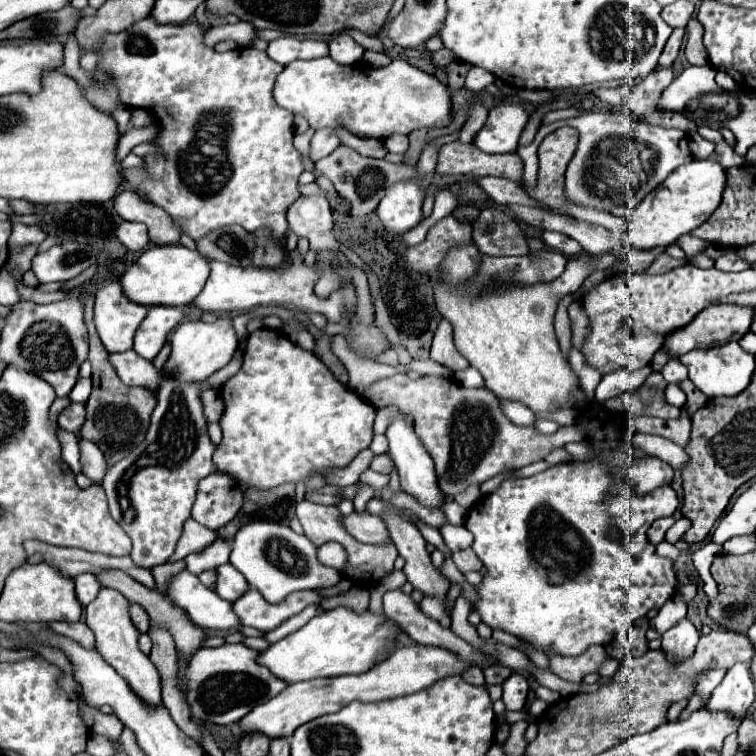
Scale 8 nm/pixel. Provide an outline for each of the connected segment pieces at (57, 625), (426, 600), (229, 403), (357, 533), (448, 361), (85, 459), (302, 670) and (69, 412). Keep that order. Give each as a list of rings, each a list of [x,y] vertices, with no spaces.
[[[53,621],[51,625],[49,625],[55,633],[59,633],[59,635],[65,635],[65,637],[69,637],[69,639],[75,639],[79,645],[83,645],[85,649],[93,649],[95,647],[95,635],[93,635],[93,631],[85,625],[85,623],[81,623],[81,621],[77,621],[77,623],[67,623],[67,621]]]
[[[423,597],[421,607],[423,607],[423,613],[431,615],[433,619],[437,619],[443,627],[449,627],[451,625],[449,615],[445,613],[445,605],[443,605],[443,601],[439,597]]]
[[[257,329],[247,339],[243,367],[221,387],[225,411],[221,415],[223,441],[213,453],[213,463],[221,473],[231,475],[243,487],[267,491],[283,483],[303,485],[305,493],[315,493],[327,485],[329,469],[347,467],[355,455],[369,447],[373,439],[373,419],[377,409],[339,383],[333,373],[311,353],[291,343],[281,331]]]
[[[351,513],[351,515],[343,517],[343,525],[361,543],[371,543],[371,545],[391,543],[387,525],[383,523],[381,517],[375,517],[371,513],[363,513],[363,515]]]
[[[441,319],[439,327],[435,331],[433,345],[431,345],[431,359],[437,361],[439,365],[451,369],[453,373],[469,367],[467,359],[461,353],[457,353],[455,345],[453,345],[453,329],[447,319]]]
[[[79,439],[79,449],[81,449],[83,473],[93,481],[101,481],[107,471],[107,463],[105,463],[103,453],[97,449],[95,443],[91,443],[87,439]]]
[[[337,607],[313,617],[299,631],[259,651],[257,663],[265,665],[275,677],[285,679],[285,683],[365,673],[385,647],[395,645],[397,629],[399,625],[383,615],[373,615],[371,611],[359,615],[347,607]]]
[[[71,403],[71,407],[63,409],[59,415],[59,427],[71,433],[77,433],[83,421],[85,421],[85,405],[81,403]]]

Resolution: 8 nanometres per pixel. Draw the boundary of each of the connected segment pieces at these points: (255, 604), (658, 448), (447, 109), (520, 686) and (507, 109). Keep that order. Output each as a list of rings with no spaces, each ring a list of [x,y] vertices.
[[[249,589],[243,597],[239,597],[233,603],[233,609],[235,609],[241,625],[249,625],[249,627],[255,627],[255,629],[267,633],[267,631],[273,631],[275,627],[279,627],[289,617],[301,613],[307,605],[319,605],[321,599],[323,597],[317,591],[307,589],[307,591],[295,591],[283,603],[271,605],[263,599],[263,595],[259,595],[259,591]]]
[[[635,433],[633,443],[637,447],[641,447],[643,451],[647,451],[651,455],[657,455],[659,459],[667,461],[675,471],[681,471],[687,465],[687,451],[681,449],[679,445],[675,445],[669,439],[663,439],[663,437],[657,437],[657,435]]]
[[[319,57],[311,61],[291,61],[277,77],[273,95],[281,107],[287,107],[289,111],[303,115],[313,129],[341,123],[353,135],[373,137],[373,139],[385,139],[391,133],[409,135],[417,127],[447,127],[451,113],[451,99],[447,85],[439,83],[435,77],[423,73],[421,69],[409,65],[403,59],[393,59],[391,65],[381,69],[363,67],[363,63],[339,65],[331,57]]]
[[[513,673],[505,683],[503,683],[503,703],[509,711],[521,711],[525,707],[529,693],[529,683],[521,673]]]
[[[495,81],[505,95],[497,105],[489,109],[487,123],[475,135],[473,145],[485,153],[513,153],[519,145],[519,137],[527,125],[527,111],[515,99],[515,89],[503,81]]]

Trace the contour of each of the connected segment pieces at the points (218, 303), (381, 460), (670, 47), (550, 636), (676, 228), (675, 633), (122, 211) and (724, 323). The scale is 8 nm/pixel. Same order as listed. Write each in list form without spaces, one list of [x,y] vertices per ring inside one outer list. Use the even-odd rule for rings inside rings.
[[[213,261],[207,285],[195,297],[193,305],[197,309],[201,309],[201,311],[233,313],[233,311],[251,311],[251,307],[257,307],[257,305],[293,303],[299,309],[309,309],[309,311],[321,313],[329,321],[337,323],[341,319],[343,307],[355,303],[355,291],[345,289],[345,291],[339,291],[339,293],[331,295],[325,301],[317,299],[317,295],[313,293],[313,285],[317,281],[317,269],[319,267],[321,265],[307,267],[303,263],[291,263],[291,265],[283,265],[283,267],[275,269],[275,271],[271,271],[271,269],[257,269],[257,267],[235,267],[235,265]]]
[[[377,455],[371,461],[371,469],[379,471],[379,473],[391,473],[393,471],[393,461],[391,461],[389,455]]]
[[[673,29],[661,57],[659,57],[659,65],[665,65],[665,67],[671,67],[679,49],[681,49],[681,43],[683,43],[683,35],[685,35],[685,29]]]
[[[569,461],[569,463],[561,463],[561,465],[555,465],[555,467],[549,467],[533,477],[525,477],[525,479],[507,479],[503,481],[491,495],[485,495],[481,497],[471,509],[469,509],[469,523],[465,521],[465,527],[471,529],[475,541],[473,541],[473,551],[477,553],[477,557],[483,561],[487,573],[483,575],[483,581],[481,585],[475,587],[477,591],[477,599],[475,599],[475,607],[473,611],[479,613],[481,621],[487,623],[491,629],[501,629],[501,631],[507,631],[515,637],[521,637],[525,639],[527,643],[531,643],[535,649],[543,651],[543,653],[553,653],[553,655],[581,655],[585,653],[591,645],[605,645],[613,642],[616,635],[622,635],[622,632],[628,633],[633,628],[633,625],[645,617],[651,609],[659,611],[673,595],[675,595],[675,589],[677,589],[677,573],[675,573],[675,563],[673,559],[667,559],[667,557],[661,557],[655,553],[655,545],[649,543],[647,539],[647,529],[651,527],[651,523],[659,517],[669,517],[673,515],[673,511],[677,509],[679,501],[677,501],[677,493],[671,489],[671,487],[661,487],[661,489],[655,489],[647,495],[637,495],[633,491],[627,491],[623,485],[615,487],[607,467],[603,467],[601,463],[575,463],[575,461]],[[611,525],[619,525],[625,533],[625,539],[621,541],[621,545],[615,545],[615,541],[609,541],[607,539],[607,529]]]
[[[691,161],[675,169],[639,207],[631,211],[629,229],[617,233],[619,243],[633,249],[665,249],[669,243],[675,243],[679,235],[685,235],[699,227],[721,203],[721,193],[725,187],[725,169],[717,161]]]
[[[681,619],[675,627],[665,631],[661,639],[663,639],[663,653],[667,655],[667,661],[675,665],[689,659],[695,653],[699,633],[689,619]]]
[[[123,191],[117,195],[115,209],[125,221],[145,223],[151,243],[155,245],[177,245],[183,235],[183,229],[179,229],[179,223],[175,223],[171,215],[167,215],[161,207],[141,199],[133,191]]]
[[[711,305],[711,307],[703,309],[687,327],[681,327],[679,331],[673,331],[671,335],[667,335],[667,339],[663,341],[663,349],[667,349],[667,353],[671,357],[681,357],[683,353],[693,351],[693,349],[707,349],[713,345],[729,343],[729,341],[739,341],[749,331],[751,321],[753,321],[753,309],[751,307]]]

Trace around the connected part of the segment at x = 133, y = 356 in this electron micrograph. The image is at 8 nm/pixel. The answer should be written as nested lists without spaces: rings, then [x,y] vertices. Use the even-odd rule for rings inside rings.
[[[133,349],[123,353],[111,353],[109,361],[125,385],[145,387],[155,393],[159,389],[159,383],[163,381],[163,375],[153,367],[153,363],[139,357]]]

